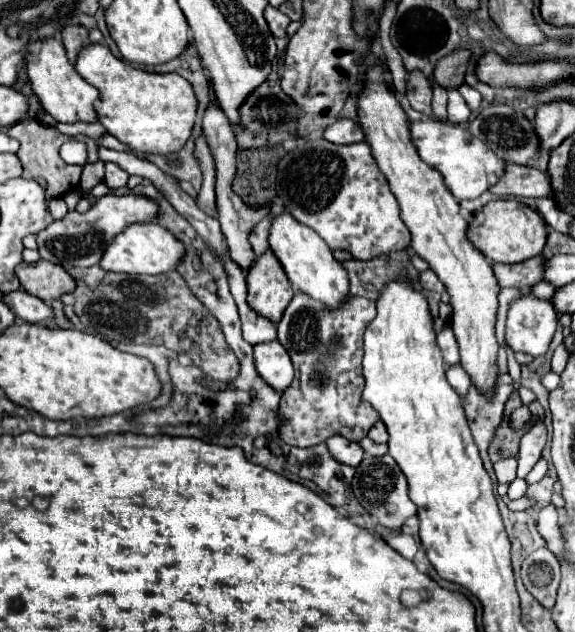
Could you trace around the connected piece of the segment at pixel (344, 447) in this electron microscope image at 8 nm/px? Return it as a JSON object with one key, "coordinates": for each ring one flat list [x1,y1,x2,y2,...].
{"coordinates":[[335,435,335,437,327,439,325,443,327,443,331,455,333,455,337,461,345,463,345,465,357,467,357,465,361,463,361,459,363,459,363,447,361,447,359,443,355,443,355,441,347,441,345,437]]}

